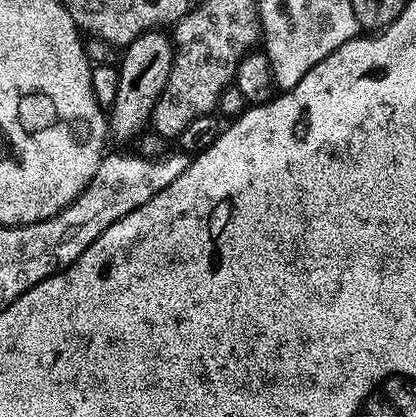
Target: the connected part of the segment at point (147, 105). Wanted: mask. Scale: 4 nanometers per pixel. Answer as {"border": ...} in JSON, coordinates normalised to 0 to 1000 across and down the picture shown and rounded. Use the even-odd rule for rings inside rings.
{"border":[[[394,72],[346,77],[296,118],[298,146],[284,153],[284,235],[264,261],[264,317],[288,336],[329,329],[358,305],[365,266],[409,187],[418,96]]]}

